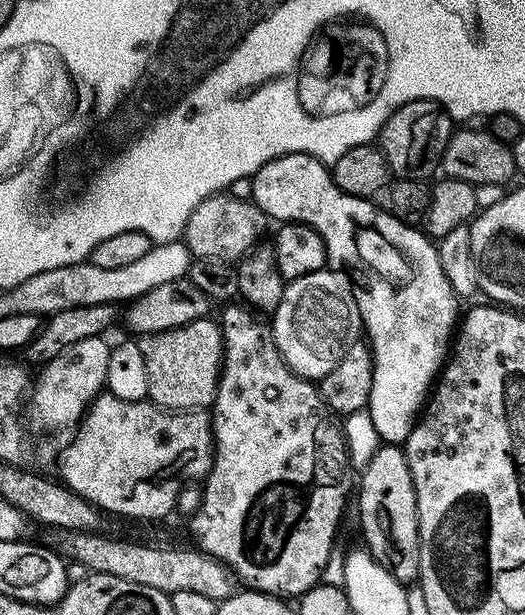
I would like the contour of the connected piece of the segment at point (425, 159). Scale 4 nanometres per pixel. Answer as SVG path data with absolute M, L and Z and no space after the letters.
M417 99L400 105L400 109L396 109L388 121L384 121L376 143L386 158L391 176L425 180L426 174L441 164L444 149L455 130L455 120L439 103L431 99Z

